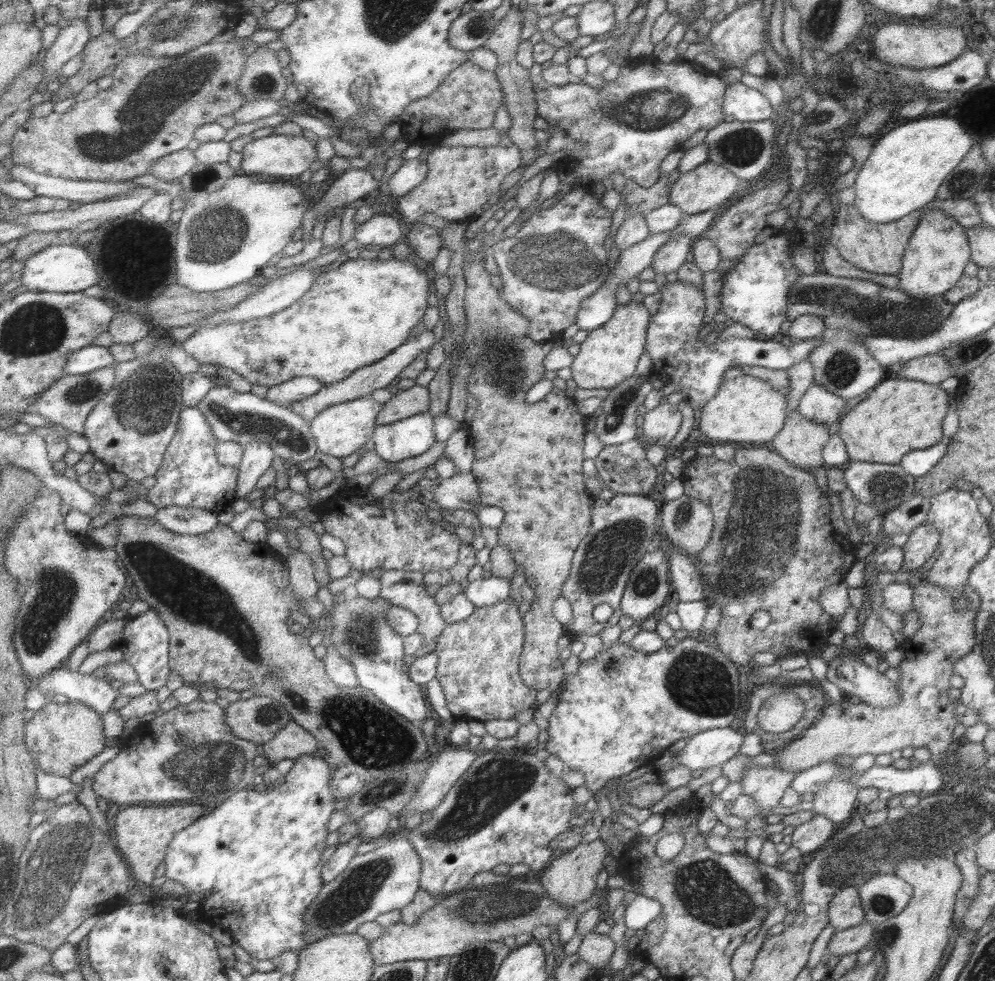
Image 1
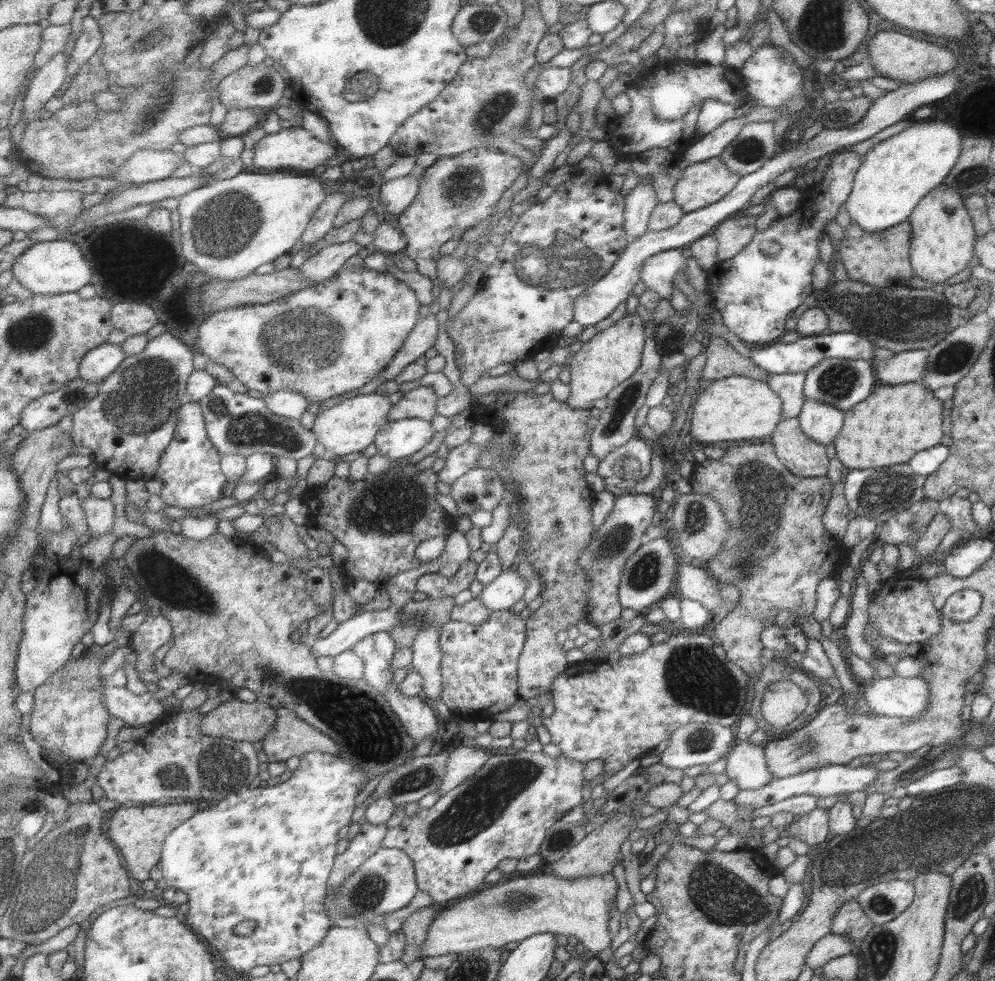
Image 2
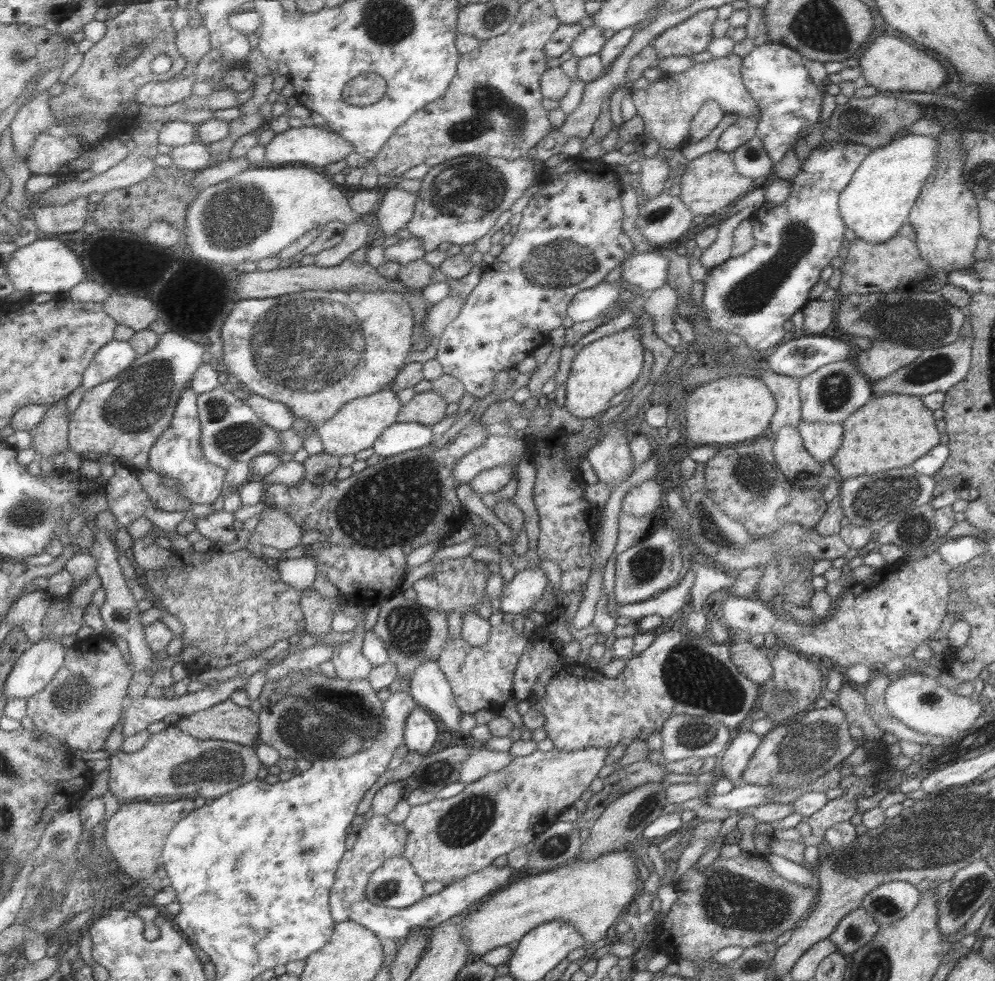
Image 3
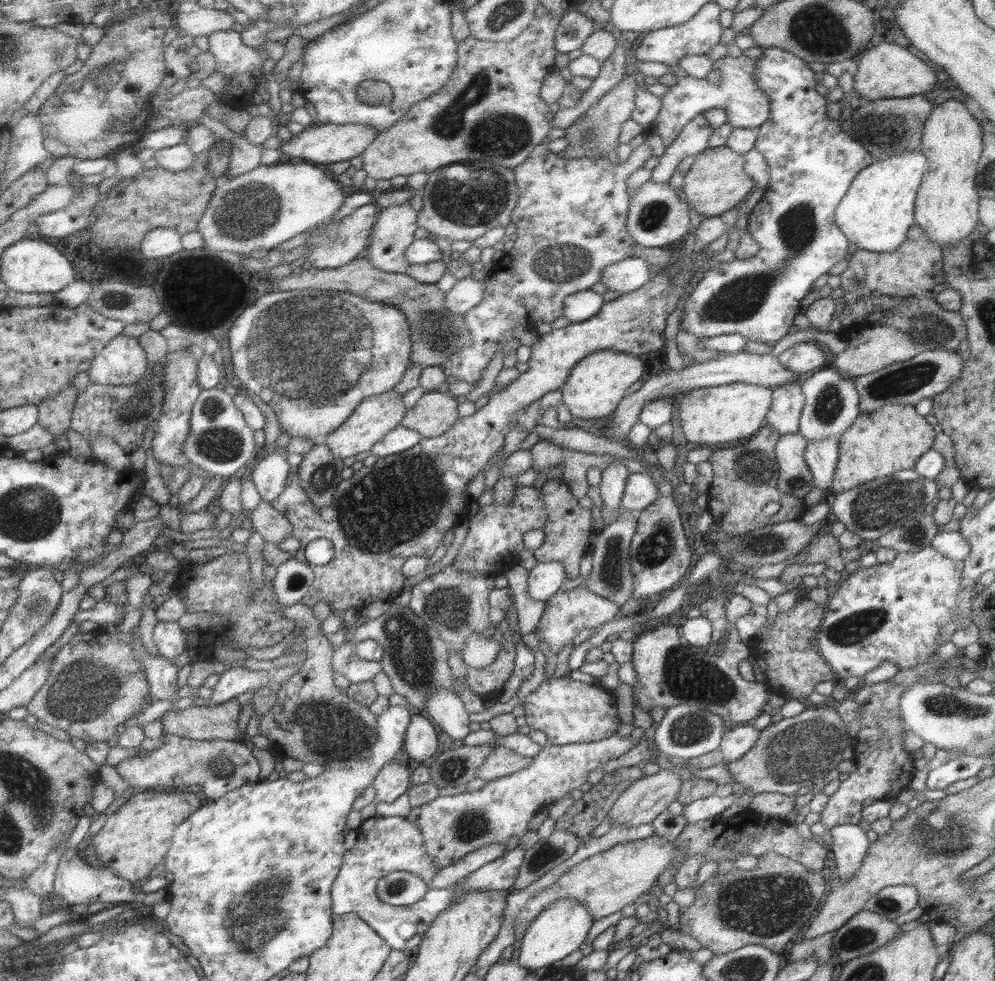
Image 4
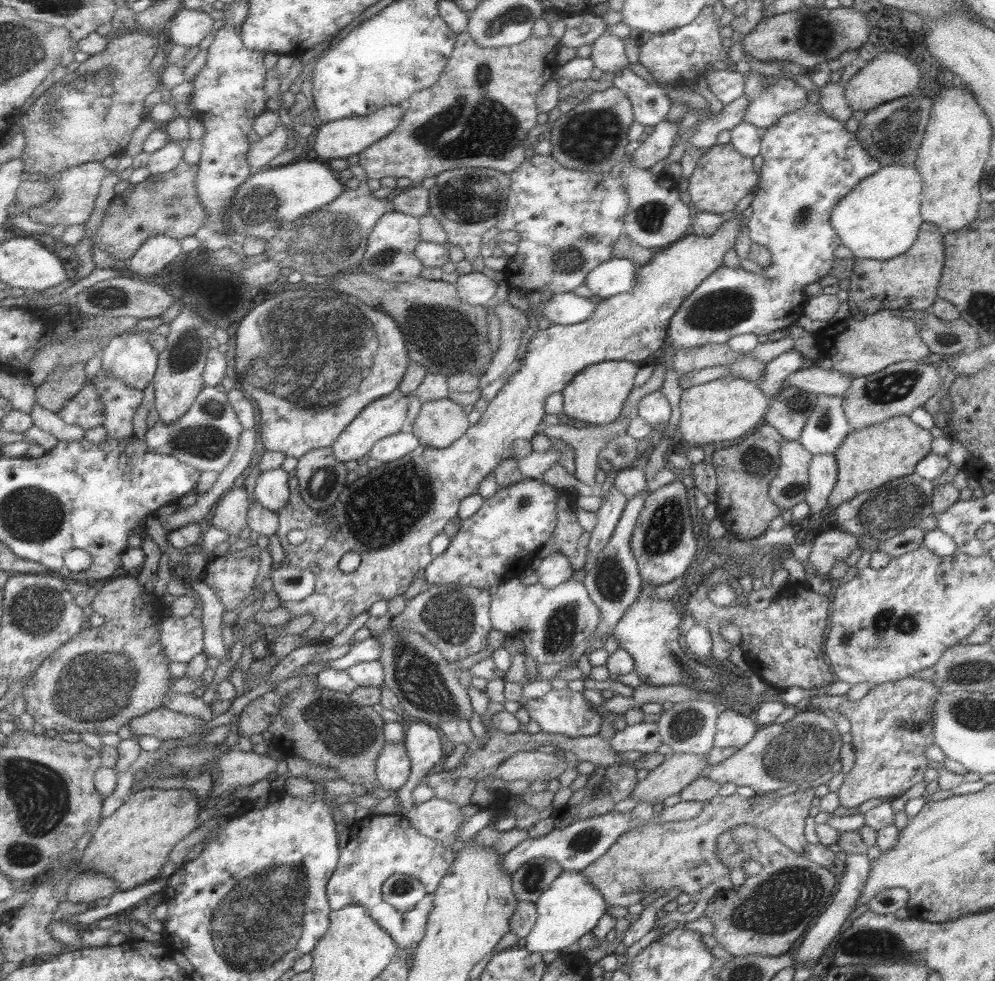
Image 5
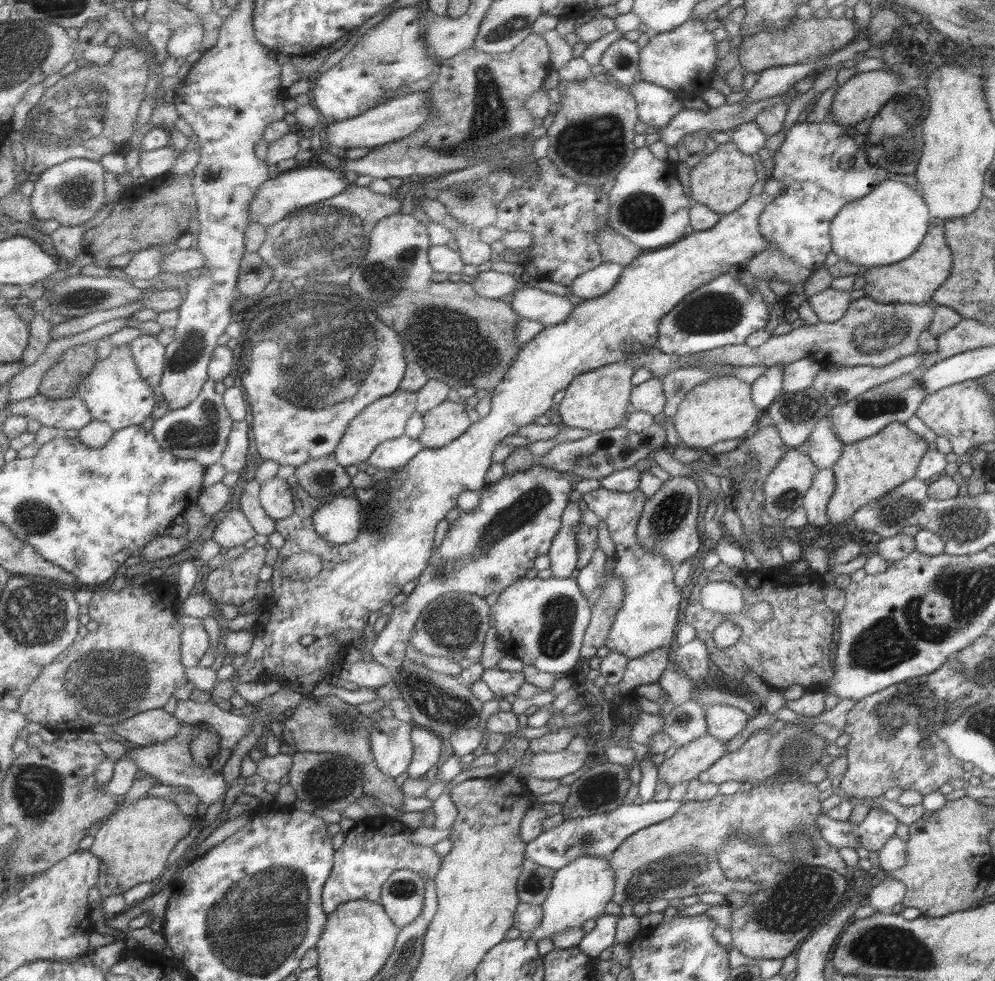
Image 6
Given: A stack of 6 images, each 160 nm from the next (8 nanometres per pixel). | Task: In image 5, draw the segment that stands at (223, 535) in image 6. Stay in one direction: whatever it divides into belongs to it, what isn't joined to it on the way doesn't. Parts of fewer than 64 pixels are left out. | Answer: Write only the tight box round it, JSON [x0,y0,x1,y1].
[211,485,248,538]

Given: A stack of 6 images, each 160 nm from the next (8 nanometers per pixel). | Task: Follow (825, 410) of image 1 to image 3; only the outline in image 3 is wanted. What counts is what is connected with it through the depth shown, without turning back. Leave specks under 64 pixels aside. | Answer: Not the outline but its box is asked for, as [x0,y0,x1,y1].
[796,420,842,463]

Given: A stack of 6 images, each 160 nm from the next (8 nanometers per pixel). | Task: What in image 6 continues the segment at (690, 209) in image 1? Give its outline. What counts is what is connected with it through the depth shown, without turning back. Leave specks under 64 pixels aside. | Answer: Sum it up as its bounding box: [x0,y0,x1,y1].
[688,140,757,214]

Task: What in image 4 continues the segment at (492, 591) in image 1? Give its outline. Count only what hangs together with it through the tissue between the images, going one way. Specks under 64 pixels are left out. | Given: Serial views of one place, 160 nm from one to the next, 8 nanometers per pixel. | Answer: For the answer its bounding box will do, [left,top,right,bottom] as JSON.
[527,561,567,602]

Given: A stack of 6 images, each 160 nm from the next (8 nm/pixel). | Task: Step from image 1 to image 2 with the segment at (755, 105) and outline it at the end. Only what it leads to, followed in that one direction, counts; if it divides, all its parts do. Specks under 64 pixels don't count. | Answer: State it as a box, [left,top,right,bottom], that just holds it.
[693,92,757,141]

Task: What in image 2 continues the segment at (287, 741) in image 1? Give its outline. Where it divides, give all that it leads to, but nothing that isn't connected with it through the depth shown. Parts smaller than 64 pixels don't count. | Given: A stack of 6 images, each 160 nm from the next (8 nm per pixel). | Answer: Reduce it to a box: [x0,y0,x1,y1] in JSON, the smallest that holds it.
[259,707,339,762]

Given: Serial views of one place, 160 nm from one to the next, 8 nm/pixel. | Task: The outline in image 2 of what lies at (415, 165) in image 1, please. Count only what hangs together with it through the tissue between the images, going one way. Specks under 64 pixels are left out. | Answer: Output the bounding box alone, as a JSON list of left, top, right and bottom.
[379,173,418,216]

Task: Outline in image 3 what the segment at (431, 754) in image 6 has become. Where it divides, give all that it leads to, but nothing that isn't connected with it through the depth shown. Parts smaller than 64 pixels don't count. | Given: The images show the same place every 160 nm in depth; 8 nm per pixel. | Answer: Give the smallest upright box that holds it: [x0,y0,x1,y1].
[402,705,437,756]

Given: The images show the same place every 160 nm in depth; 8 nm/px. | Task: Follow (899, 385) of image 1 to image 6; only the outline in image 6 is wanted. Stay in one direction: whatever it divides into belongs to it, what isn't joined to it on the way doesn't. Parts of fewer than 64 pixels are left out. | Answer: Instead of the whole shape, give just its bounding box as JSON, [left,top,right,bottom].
[826,422,927,526]

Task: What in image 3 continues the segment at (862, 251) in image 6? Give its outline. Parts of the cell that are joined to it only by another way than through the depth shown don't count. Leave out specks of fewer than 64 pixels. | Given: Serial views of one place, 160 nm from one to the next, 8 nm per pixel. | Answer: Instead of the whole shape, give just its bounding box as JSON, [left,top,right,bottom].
[838,134,936,243]

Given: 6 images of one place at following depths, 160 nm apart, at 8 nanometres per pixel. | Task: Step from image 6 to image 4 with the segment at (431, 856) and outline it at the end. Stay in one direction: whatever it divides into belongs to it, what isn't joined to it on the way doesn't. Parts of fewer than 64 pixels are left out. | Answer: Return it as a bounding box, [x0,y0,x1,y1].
[330,816,456,954]

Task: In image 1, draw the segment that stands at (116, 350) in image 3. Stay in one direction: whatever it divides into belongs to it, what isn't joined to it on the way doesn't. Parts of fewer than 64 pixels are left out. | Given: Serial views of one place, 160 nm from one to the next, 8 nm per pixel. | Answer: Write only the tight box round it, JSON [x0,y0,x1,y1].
[65,344,115,375]

